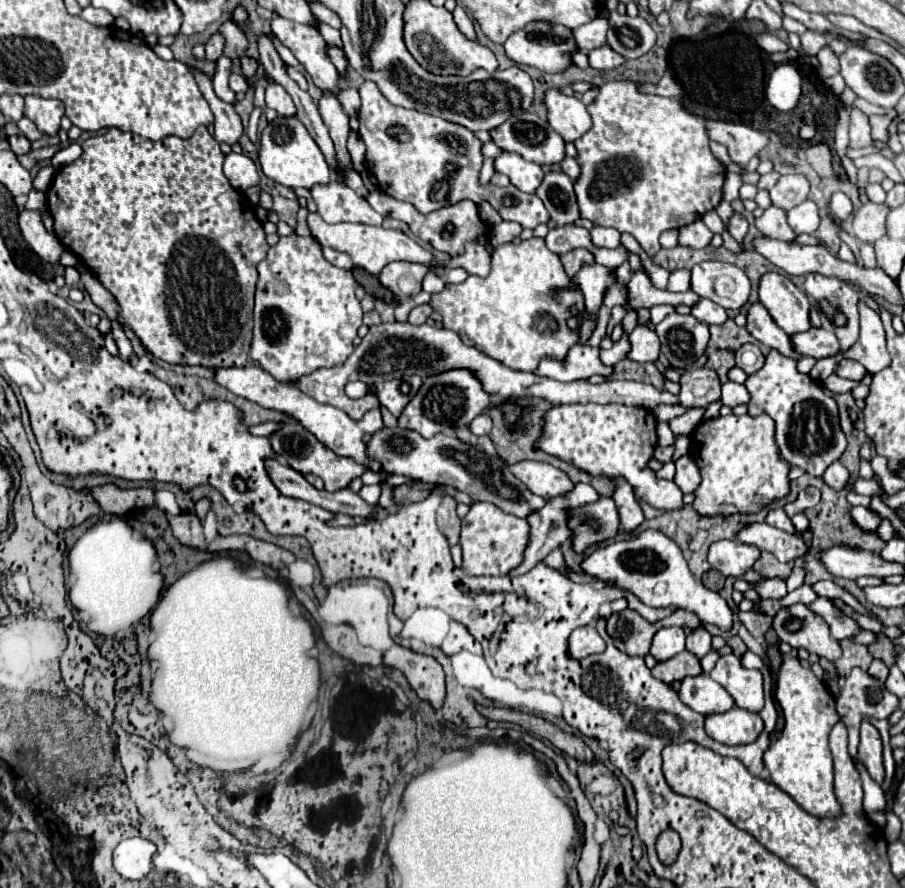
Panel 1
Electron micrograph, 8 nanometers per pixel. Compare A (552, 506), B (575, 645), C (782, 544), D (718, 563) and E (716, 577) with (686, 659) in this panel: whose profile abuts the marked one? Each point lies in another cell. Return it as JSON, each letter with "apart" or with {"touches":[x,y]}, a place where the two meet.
{"A":"apart","B":"apart","C":"apart","D":"apart","E":"apart"}

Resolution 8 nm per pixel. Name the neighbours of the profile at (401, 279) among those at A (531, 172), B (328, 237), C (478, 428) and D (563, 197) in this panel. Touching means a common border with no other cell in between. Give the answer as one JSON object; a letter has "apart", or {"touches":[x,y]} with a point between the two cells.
{"A":"apart","B":{"touches":[402,259]},"C":"apart","D":"apart"}

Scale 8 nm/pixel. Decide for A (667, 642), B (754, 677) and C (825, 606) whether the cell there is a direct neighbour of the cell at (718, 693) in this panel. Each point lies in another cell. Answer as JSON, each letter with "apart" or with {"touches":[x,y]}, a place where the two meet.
{"A":"apart","B":{"touches":[723,687]},"C":"apart"}

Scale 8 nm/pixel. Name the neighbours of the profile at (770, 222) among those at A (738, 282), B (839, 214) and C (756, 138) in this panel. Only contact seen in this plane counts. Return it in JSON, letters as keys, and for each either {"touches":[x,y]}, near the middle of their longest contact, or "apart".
{"A":"apart","B":"apart","C":"apart"}

